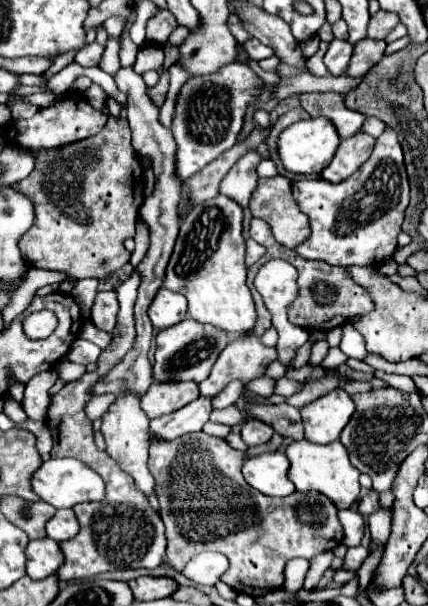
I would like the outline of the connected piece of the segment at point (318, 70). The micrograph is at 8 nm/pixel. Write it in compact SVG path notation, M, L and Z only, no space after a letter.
M320 41L318 51L316 51L310 59L306 59L306 67L314 77L326 77L326 75L328 75L328 69L326 69L326 65L322 63L322 57L324 57L326 49L328 49L328 43L326 43L326 41Z

